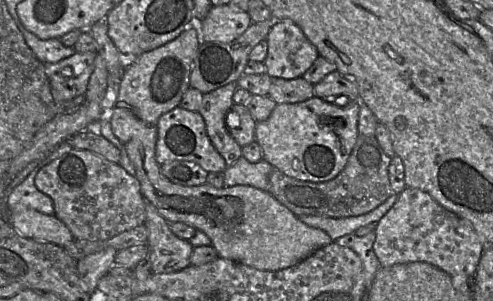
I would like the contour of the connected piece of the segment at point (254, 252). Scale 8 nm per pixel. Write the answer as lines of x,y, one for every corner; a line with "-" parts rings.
193,16
192,27
187,27
175,39
152,51
125,60
117,99
111,112
108,113
112,131
124,145
135,167
135,177
140,183
145,200
152,204
169,223
183,222
204,232
210,238
218,257
265,271
277,271
294,266
319,248
331,243
330,236
322,229
305,224
268,191
247,185
215,188
205,183
199,186
182,186
172,183
161,173
161,165
158,164
155,154
158,120
164,113
178,107
184,93
191,87
190,73
200,45
200,23
201,20

